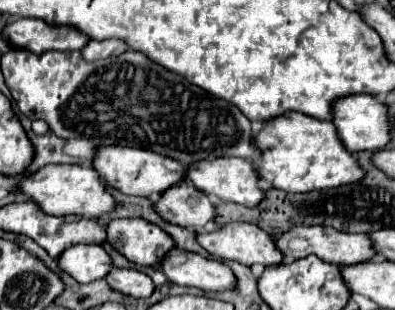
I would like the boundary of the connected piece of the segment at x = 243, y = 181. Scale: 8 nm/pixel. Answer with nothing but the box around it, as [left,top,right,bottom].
[186,157,262,205]

